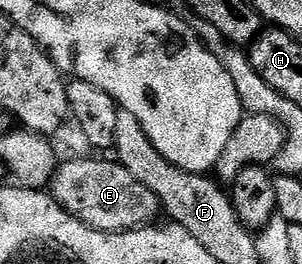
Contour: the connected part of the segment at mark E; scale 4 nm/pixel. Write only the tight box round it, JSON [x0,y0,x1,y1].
[49,157,161,233]

